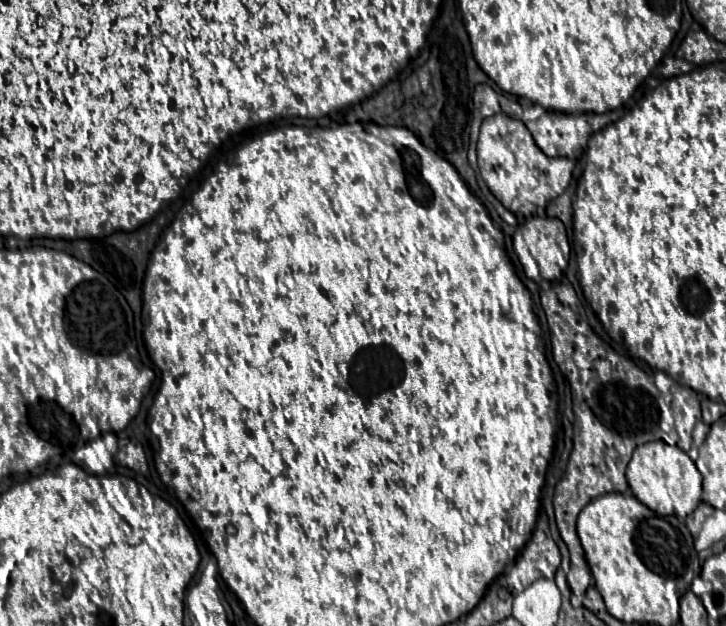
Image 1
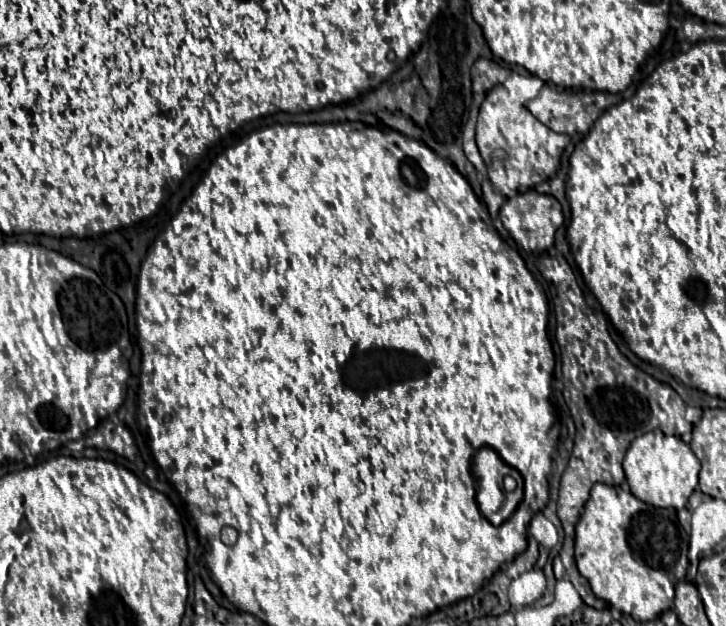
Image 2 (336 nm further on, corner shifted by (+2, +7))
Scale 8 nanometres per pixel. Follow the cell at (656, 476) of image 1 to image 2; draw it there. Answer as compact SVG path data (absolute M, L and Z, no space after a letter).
M660 429L644 433L642 437L636 437L628 447L622 465L624 465L630 491L648 505L682 509L688 503L690 493L698 485L700 461L696 459L692 449L680 437L676 435L666 437Z

